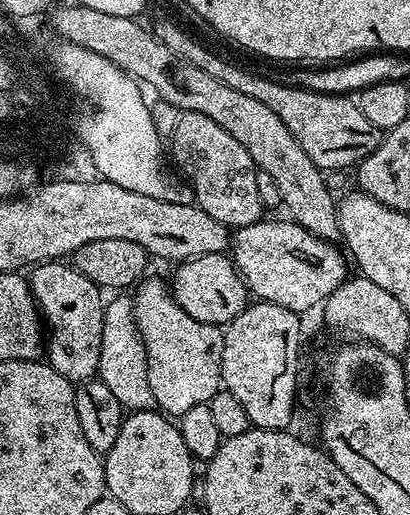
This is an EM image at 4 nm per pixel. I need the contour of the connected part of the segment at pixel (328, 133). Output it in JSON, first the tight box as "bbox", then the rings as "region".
{"bbox":[168,24,382,172],"region":[[[172,24],[168,45],[175,58],[188,61],[204,73],[211,74],[216,80],[240,93],[253,97],[276,113],[280,121],[288,126],[288,131],[300,142],[304,153],[312,163],[325,172],[353,168],[365,160],[381,143],[382,132],[372,125],[360,112],[357,102],[349,96],[329,95],[326,92],[309,91],[306,88],[288,86],[284,81],[270,81],[256,75],[214,53],[205,42],[198,40],[191,32],[179,24]]]}

